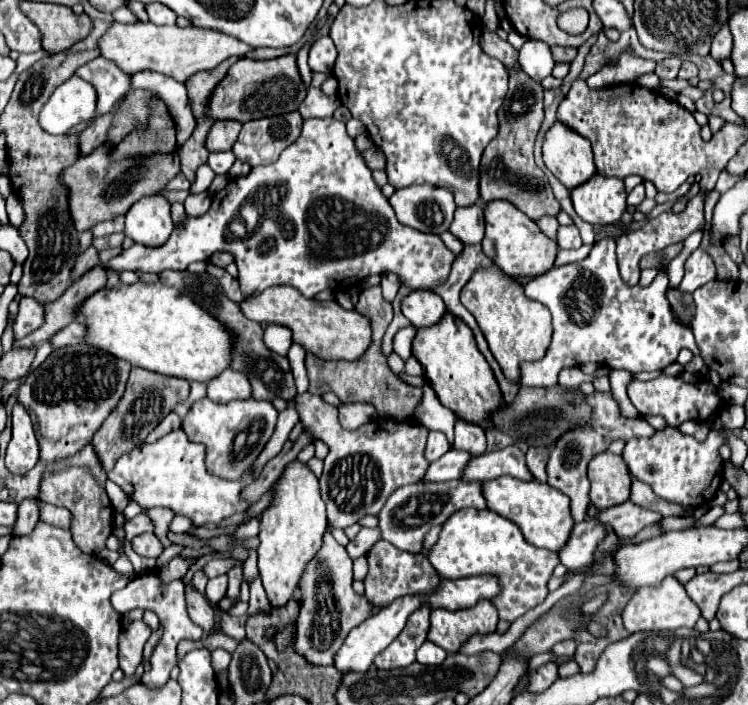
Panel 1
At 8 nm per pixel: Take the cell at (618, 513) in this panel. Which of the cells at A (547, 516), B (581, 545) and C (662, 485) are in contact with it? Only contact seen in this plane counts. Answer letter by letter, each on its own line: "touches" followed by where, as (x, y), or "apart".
A: apart
B: touches (602, 524)
C: apart

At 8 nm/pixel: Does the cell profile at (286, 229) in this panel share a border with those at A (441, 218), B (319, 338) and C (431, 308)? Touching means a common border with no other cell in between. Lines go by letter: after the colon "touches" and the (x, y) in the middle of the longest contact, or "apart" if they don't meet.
A: touches (407, 225)
B: touches (282, 285)
C: touches (421, 288)

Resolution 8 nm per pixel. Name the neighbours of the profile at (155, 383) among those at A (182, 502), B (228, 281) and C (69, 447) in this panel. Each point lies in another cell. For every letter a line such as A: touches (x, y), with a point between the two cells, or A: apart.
A: touches (125, 453)
B: apart
C: touches (114, 406)

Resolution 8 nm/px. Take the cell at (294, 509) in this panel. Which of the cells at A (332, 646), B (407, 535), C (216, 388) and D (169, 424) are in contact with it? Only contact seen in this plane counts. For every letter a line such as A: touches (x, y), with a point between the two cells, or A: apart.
A: touches (310, 561)
B: apart
C: apart
D: apart

